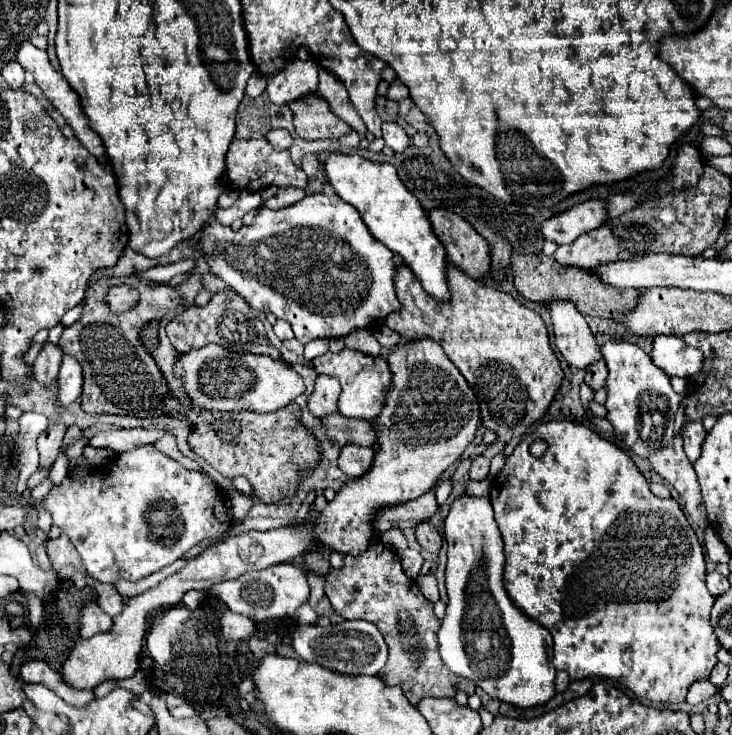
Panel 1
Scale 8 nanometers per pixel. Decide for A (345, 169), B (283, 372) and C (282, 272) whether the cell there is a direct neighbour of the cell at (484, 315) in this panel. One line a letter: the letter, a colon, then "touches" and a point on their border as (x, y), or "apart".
A: touches (425, 289)
B: apart
C: touches (396, 294)

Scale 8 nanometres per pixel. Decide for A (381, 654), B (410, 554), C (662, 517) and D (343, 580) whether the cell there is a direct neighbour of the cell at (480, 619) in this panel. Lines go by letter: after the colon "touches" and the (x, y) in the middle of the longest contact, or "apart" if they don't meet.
A: apart
B: apart
C: touches (507, 590)
D: touches (441, 656)

